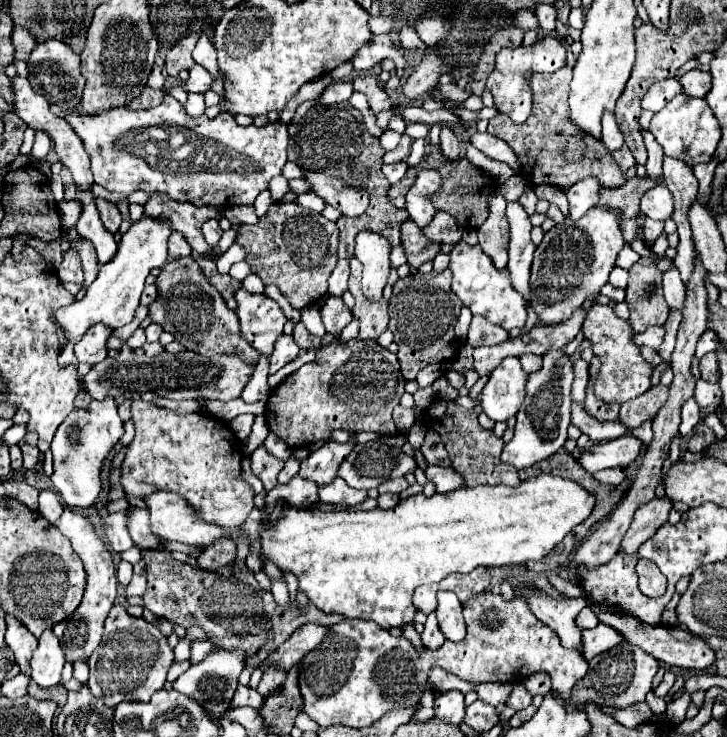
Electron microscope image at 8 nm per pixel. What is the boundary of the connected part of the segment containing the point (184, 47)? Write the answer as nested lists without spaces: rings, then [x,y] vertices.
[[[192,34],[186,40],[182,40],[180,44],[176,44],[174,48],[168,50],[168,54],[166,54],[166,72],[170,76],[178,76],[180,70],[188,70],[194,64],[192,50],[194,50],[196,42],[198,42],[198,36]]]

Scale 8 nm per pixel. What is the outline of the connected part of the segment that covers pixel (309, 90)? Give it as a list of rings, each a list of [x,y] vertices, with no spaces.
[[[329,74],[320,77],[321,79],[314,80],[304,84],[297,94],[288,101],[288,104],[284,106],[284,110],[280,112],[280,122],[282,124],[290,124],[292,116],[294,116],[297,107],[307,100],[313,99],[314,97],[320,95],[325,88],[333,82],[332,77]]]

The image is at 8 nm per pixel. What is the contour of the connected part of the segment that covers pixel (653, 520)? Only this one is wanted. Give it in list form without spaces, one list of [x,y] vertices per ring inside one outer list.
[[[668,496],[658,500],[654,498],[652,502],[642,504],[636,510],[634,520],[622,540],[622,550],[626,550],[626,554],[634,554],[634,550],[638,550],[638,546],[642,546],[642,542],[646,542],[658,530],[658,526],[668,522],[670,510],[672,510],[672,500]]]

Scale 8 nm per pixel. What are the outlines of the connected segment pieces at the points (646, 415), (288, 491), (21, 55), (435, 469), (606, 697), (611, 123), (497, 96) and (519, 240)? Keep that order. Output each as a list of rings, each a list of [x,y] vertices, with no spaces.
[[[656,386],[650,388],[642,398],[634,398],[634,402],[624,402],[620,412],[620,422],[624,422],[628,428],[636,428],[646,420],[652,420],[662,404],[666,402],[670,392],[670,386]]]
[[[295,475],[289,483],[278,484],[267,493],[264,504],[267,507],[265,507],[264,514],[270,514],[281,499],[295,508],[304,508],[306,505],[311,507],[314,503],[319,502],[318,486],[299,475]]]
[[[14,28],[14,34],[12,34],[12,42],[16,46],[16,58],[18,60],[28,60],[30,52],[36,48],[36,38],[26,30],[26,28]]]
[[[428,466],[426,478],[436,486],[436,492],[440,492],[440,494],[464,486],[462,474],[458,470],[454,470],[452,466],[446,466],[446,468],[444,466]]]
[[[620,642],[618,646],[598,654],[590,660],[590,670],[578,686],[574,686],[574,698],[590,698],[596,704],[612,706],[612,708],[626,708],[634,702],[642,702],[646,694],[652,690],[652,678],[658,672],[660,662],[650,656],[648,652],[642,652],[638,646],[630,642]]]
[[[608,110],[602,116],[602,142],[612,152],[622,148],[622,144],[624,144],[624,138],[622,138],[622,132],[620,132],[620,128],[616,124],[616,118]]]
[[[546,36],[538,40],[534,46],[518,46],[518,48],[504,48],[496,56],[496,68],[488,76],[488,90],[494,96],[494,106],[498,112],[512,118],[512,122],[522,124],[528,120],[532,110],[532,90],[526,86],[526,74],[534,72],[556,72],[566,66],[566,48],[556,36]]]
[[[510,202],[506,210],[508,222],[510,222],[510,260],[508,260],[508,272],[510,272],[510,282],[512,288],[518,290],[528,306],[528,320],[524,330],[532,330],[534,324],[538,322],[536,312],[530,306],[530,266],[534,258],[534,244],[530,240],[530,220],[524,208],[518,202]]]

